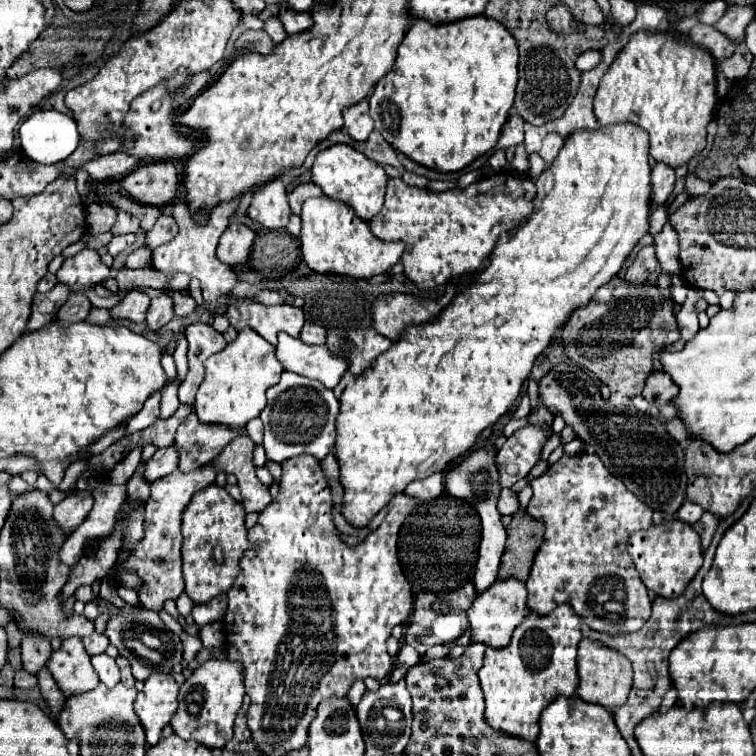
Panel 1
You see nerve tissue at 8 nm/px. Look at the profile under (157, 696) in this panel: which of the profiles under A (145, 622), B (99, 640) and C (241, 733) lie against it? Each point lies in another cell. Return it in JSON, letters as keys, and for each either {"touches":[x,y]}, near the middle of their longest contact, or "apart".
{"A":{"touches":[157,672]},"B":"apart","C":"apart"}

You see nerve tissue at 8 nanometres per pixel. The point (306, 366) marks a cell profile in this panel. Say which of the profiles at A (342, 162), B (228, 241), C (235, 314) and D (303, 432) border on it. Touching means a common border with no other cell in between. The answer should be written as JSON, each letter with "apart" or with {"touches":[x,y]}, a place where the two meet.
{"A":"apart","B":"apart","C":{"touches":[286,333]},"D":{"touches":[309,378]}}

